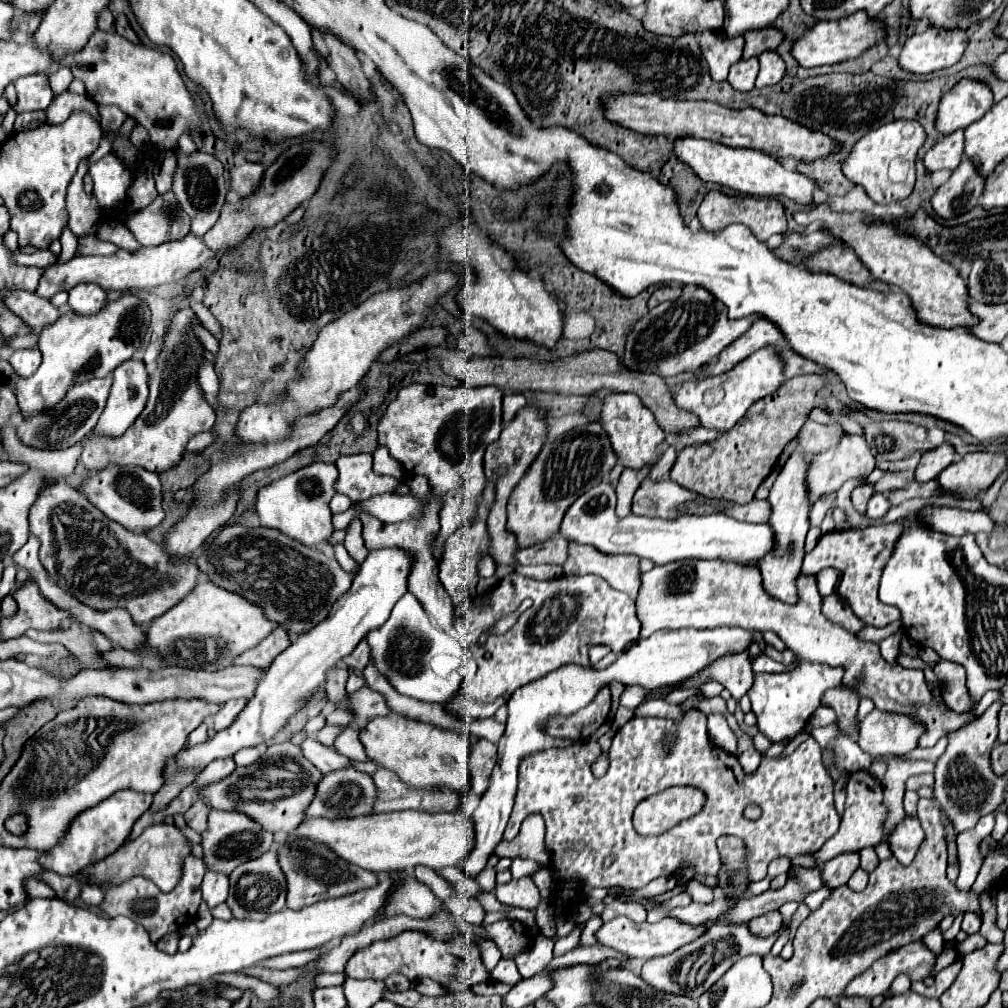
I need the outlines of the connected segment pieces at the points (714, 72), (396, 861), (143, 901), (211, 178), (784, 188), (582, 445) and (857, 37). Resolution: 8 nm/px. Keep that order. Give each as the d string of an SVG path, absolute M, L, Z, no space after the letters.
M700 34L700 50L708 62L710 78L714 82L724 82L728 70L742 58L744 38L724 38L722 34Z
M402 810L402 812L384 812L368 814L360 818L342 818L328 822L328 818L316 818L312 822L304 820L290 838L312 838L314 842L326 844L342 860L350 862L374 874L388 872L408 872L412 874L416 866L426 866L432 870L442 870L446 866L456 866L466 858L474 844L474 820L462 812L422 812L422 810Z
M186 856L182 860L182 876L180 876L180 882L176 884L176 888L168 894L162 894L154 882L150 882L148 878L140 878L140 876L134 876L134 878L128 878L120 884L110 884L110 882L104 882L100 888L104 890L104 900L100 902L100 910L108 916L128 916L132 918L136 924L144 926L150 934L150 940L156 944L160 938L164 938L166 934L172 934L172 932L178 932L182 926L184 926L184 920L190 922L194 920L196 916L196 910L202 902L200 898L200 882L202 882L202 876L206 872L206 866L202 862L202 858L196 858L196 856Z
M174 146L174 156L176 156L176 172L172 182L172 192L176 194L182 210L192 220L192 234L204 236L212 228L212 224L218 220L220 210L224 206L224 196L226 196L224 168L212 154L204 154L204 152L202 154L194 152L186 156L180 152L178 146Z
M680 136L674 142L674 154L676 158L690 166L694 174L704 182L714 182L720 186L728 186L736 192L748 194L748 196L786 196L798 204L812 204L812 190L814 180L808 176L802 176L800 172L786 170L780 162L776 162L772 156L748 150L748 148L728 148L718 142L710 142L696 136Z
M598 422L578 426L546 444L508 500L506 528L516 536L518 548L534 546L550 538L560 528L564 512L574 504L574 500L596 486L614 468L614 464L616 454L612 454L608 434Z
M856 12L856 14L840 18L840 20L816 22L810 30L806 30L804 34L800 34L794 40L790 54L796 58L796 62L802 68L814 68L814 66L824 66L824 64L838 64L838 62L844 62L848 58L860 56L864 50L868 50L870 46L874 46L882 38L884 38L884 26L880 22L876 22L876 20L868 22L868 18L864 18L864 14Z

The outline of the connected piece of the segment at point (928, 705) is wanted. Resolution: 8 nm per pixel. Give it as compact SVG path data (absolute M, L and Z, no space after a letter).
M684 560L654 566L650 572L640 574L640 592L636 598L636 618L642 624L640 638L648 638L658 630L682 630L682 628L718 628L740 626L746 630L774 632L780 640L806 662L822 662L828 666L844 668L842 684L854 688L858 696L870 698L878 710L914 716L924 724L924 734L918 740L918 748L934 746L942 736L958 730L970 722L972 714L956 714L946 704L936 702L924 686L922 670L908 670L888 664L878 650L876 642L860 640L844 626L826 620L820 612L820 594L816 590L816 578L798 578L800 602L786 606L768 598L760 586L760 572L754 566L718 562L718 560Z

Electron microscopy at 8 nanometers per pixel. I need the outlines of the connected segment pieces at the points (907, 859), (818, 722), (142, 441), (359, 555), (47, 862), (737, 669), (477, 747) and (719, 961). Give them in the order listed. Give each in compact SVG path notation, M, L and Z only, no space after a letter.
M906 816L900 824L896 824L886 838L892 856L904 866L908 866L914 860L914 854L920 848L922 840L924 840L924 830L920 826L920 820L910 816Z
M820 706L820 708L812 714L810 724L812 724L812 726L830 726L830 724L838 724L838 718L836 718L836 712L834 712L832 708Z
M182 308L170 320L164 342L160 346L160 354L156 358L156 372L150 376L150 398L140 414L140 418L126 430L124 436L112 438L86 438L82 450L82 462L88 472L100 472L108 464L120 466L140 466L150 472L168 472L176 468L182 458L186 444L192 436L200 432L208 432L214 426L214 408L204 398L198 386L198 368L204 356L202 342L194 334L194 312L190 308Z
M354 518L348 528L346 528L346 538L344 538L344 546L348 550L348 554L358 562L362 564L364 558L368 556L368 550L362 542L362 522L358 518Z
M118 790L112 794L112 798L106 798L104 802L80 812L68 826L64 838L52 846L50 850L44 850L40 856L40 864L46 870L52 870L60 876L74 876L78 870L86 868L88 864L98 862L100 858L106 858L114 854L126 836L132 830L132 824L150 808L152 794L134 792L134 790Z
M749 649L746 654L736 654L736 658L720 658L720 662L714 662L704 670L704 674L696 674L696 678L690 678L682 684L682 688L698 688L706 680L716 680L720 682L726 690L730 690L732 698L740 700L754 682L754 672L748 662Z
M488 740L474 742L470 746L470 778L474 794L482 796L488 790L494 766L496 766L496 744Z
M720 922L712 928L708 928L694 942L678 948L676 952L644 962L640 976L650 986L656 986L656 990L664 990L664 992L670 992L670 994L684 994L684 996L690 996L690 998L696 1000L706 990L710 990L712 984L718 978L722 978L730 970L730 966L736 964L740 958L750 956L750 954L766 956L770 952L772 944L776 942L776 938L778 938L778 934L768 936L768 938L758 938L754 934L748 934L746 924L728 926L726 922Z

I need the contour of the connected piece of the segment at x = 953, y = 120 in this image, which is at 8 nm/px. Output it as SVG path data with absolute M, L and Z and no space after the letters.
M958 82L938 106L936 130L940 134L952 134L956 130L966 130L972 122L984 116L992 108L992 92L980 82Z

